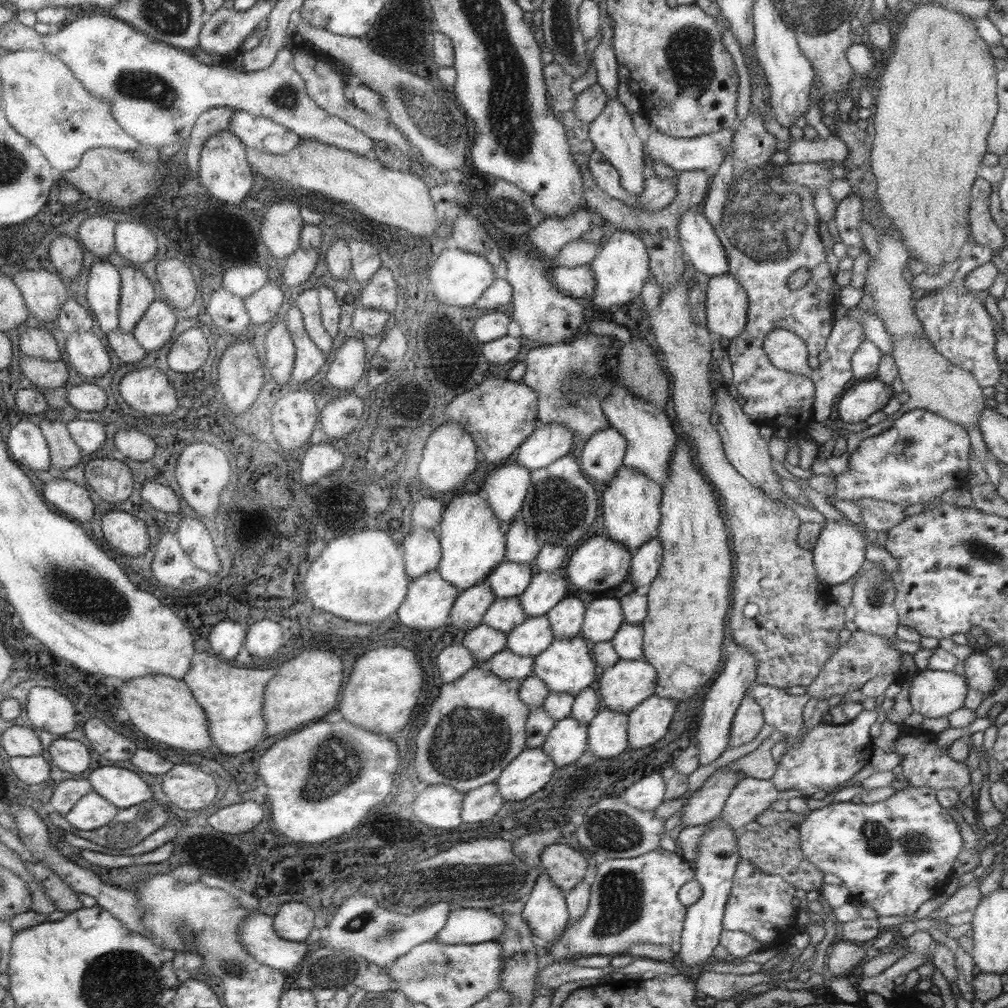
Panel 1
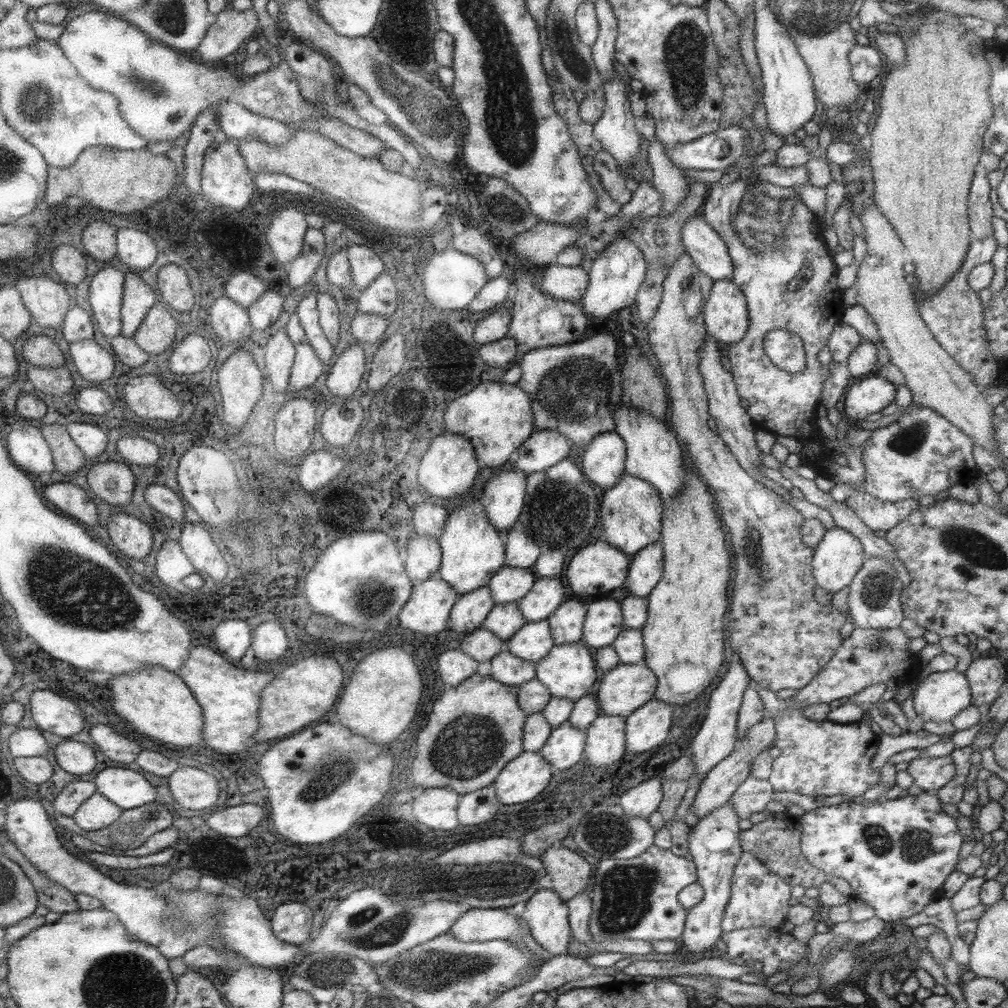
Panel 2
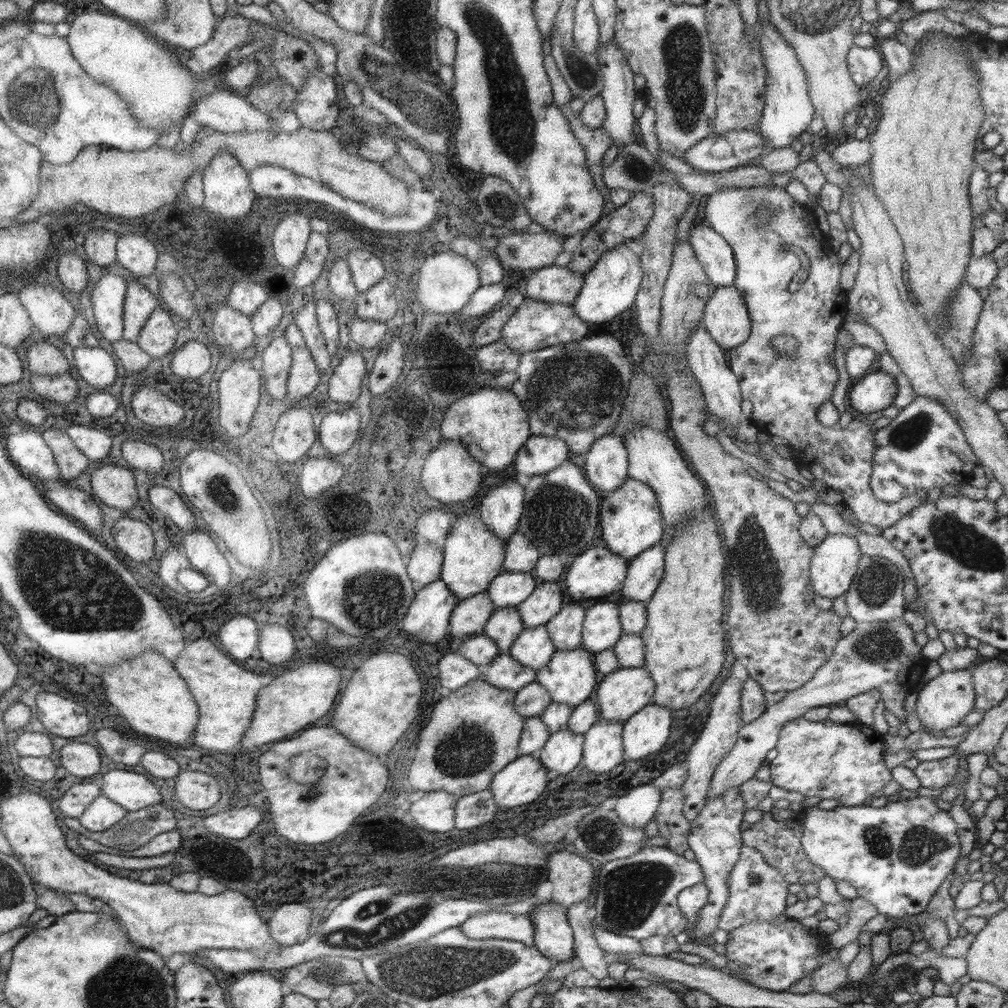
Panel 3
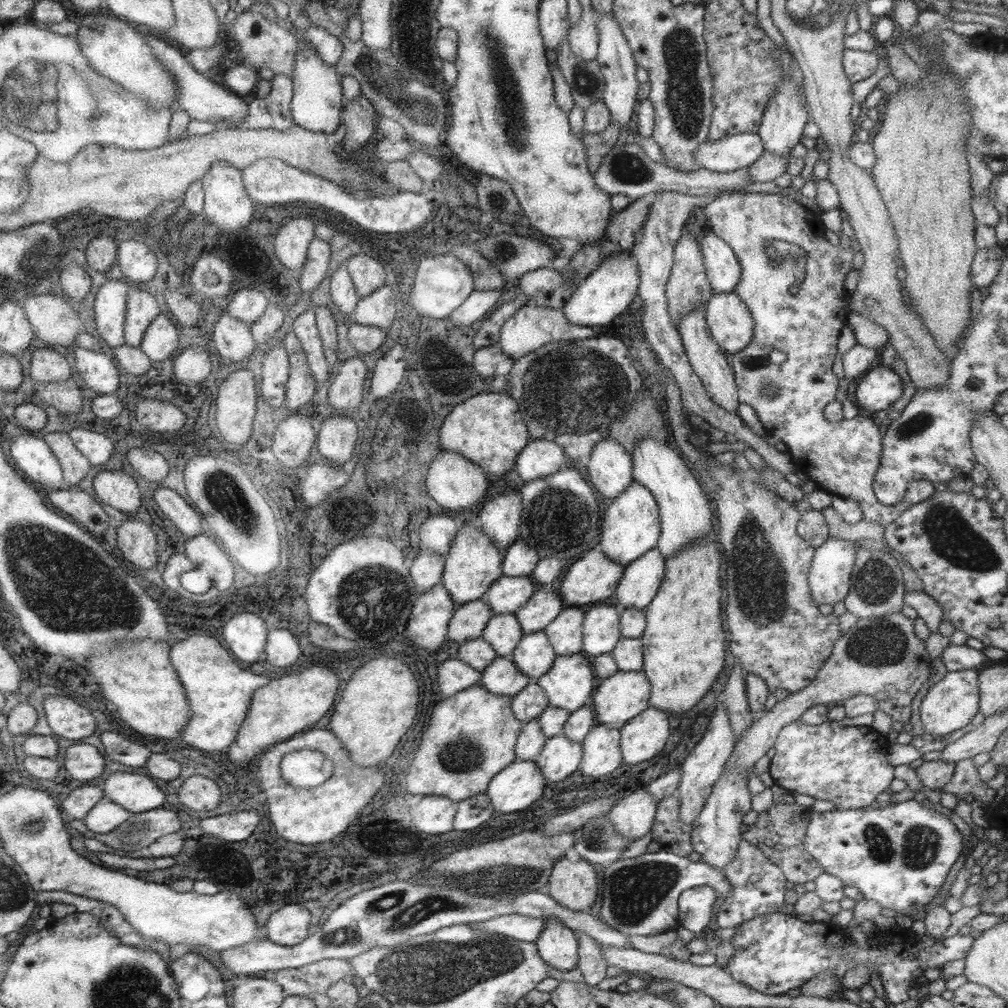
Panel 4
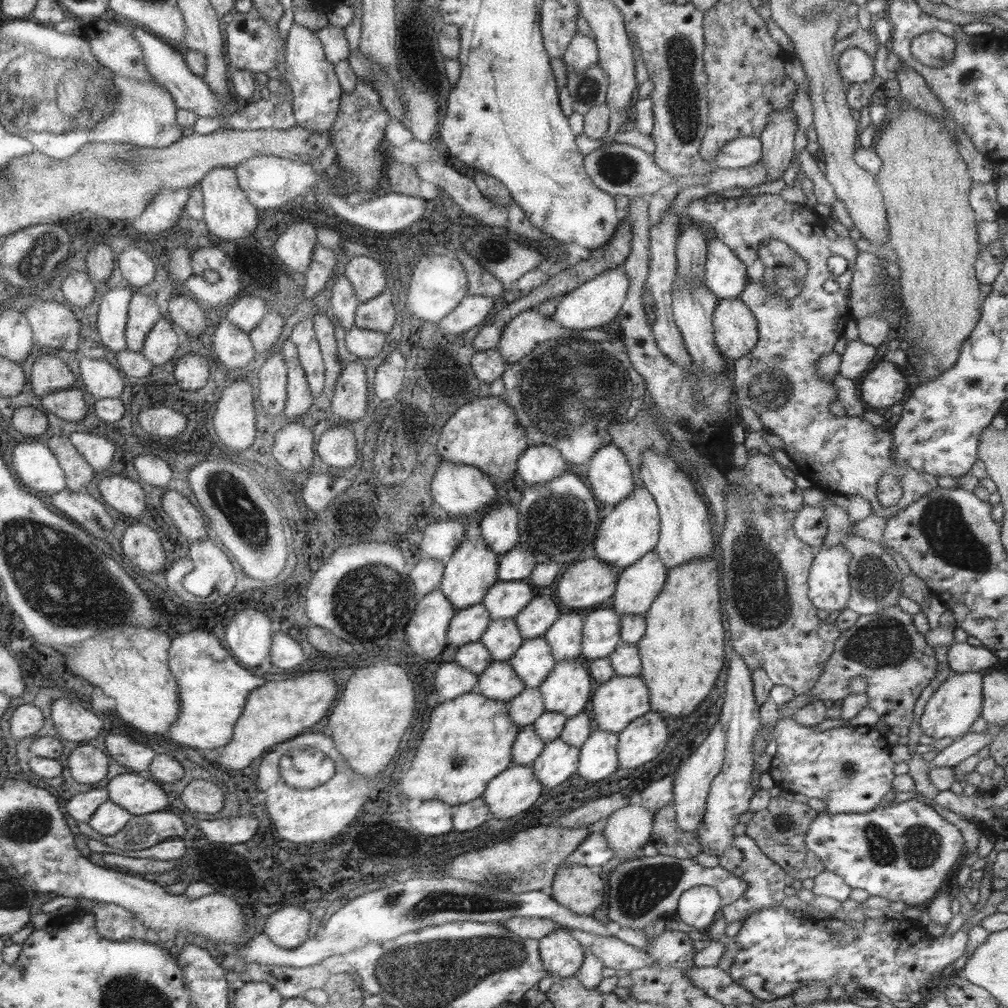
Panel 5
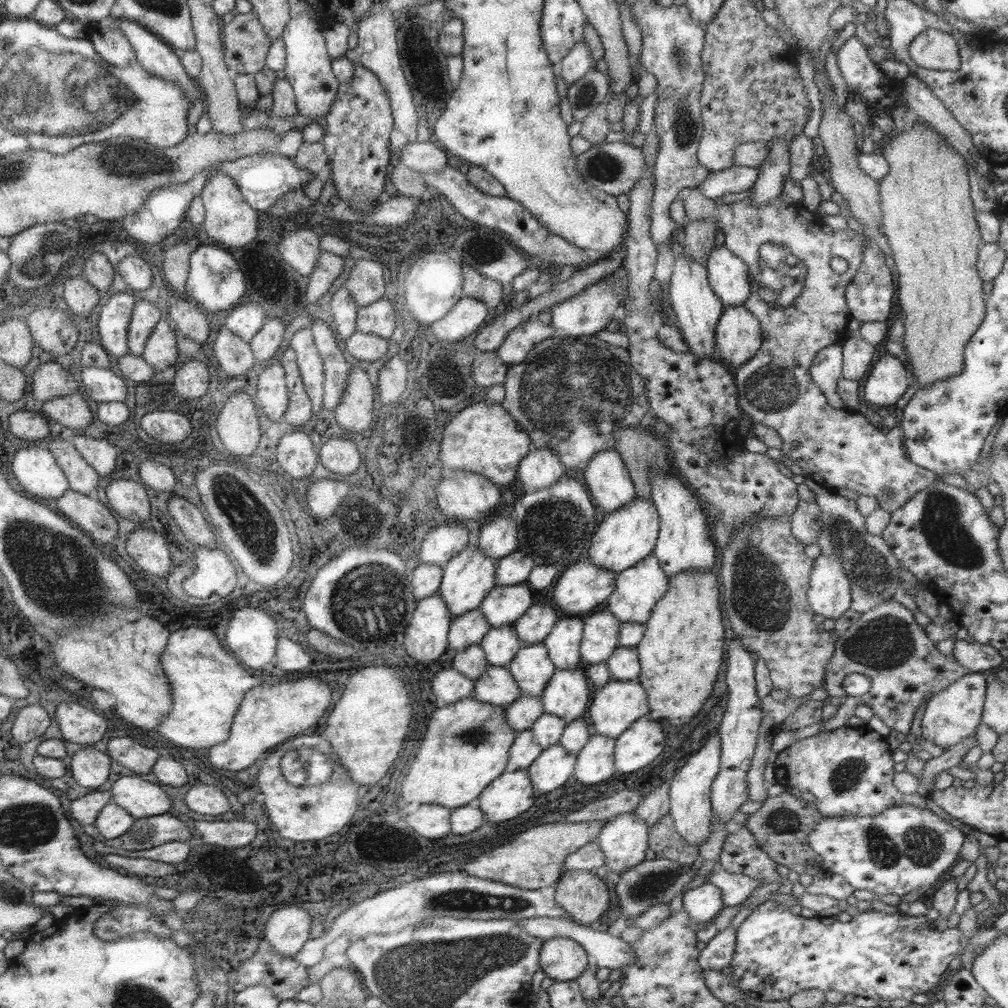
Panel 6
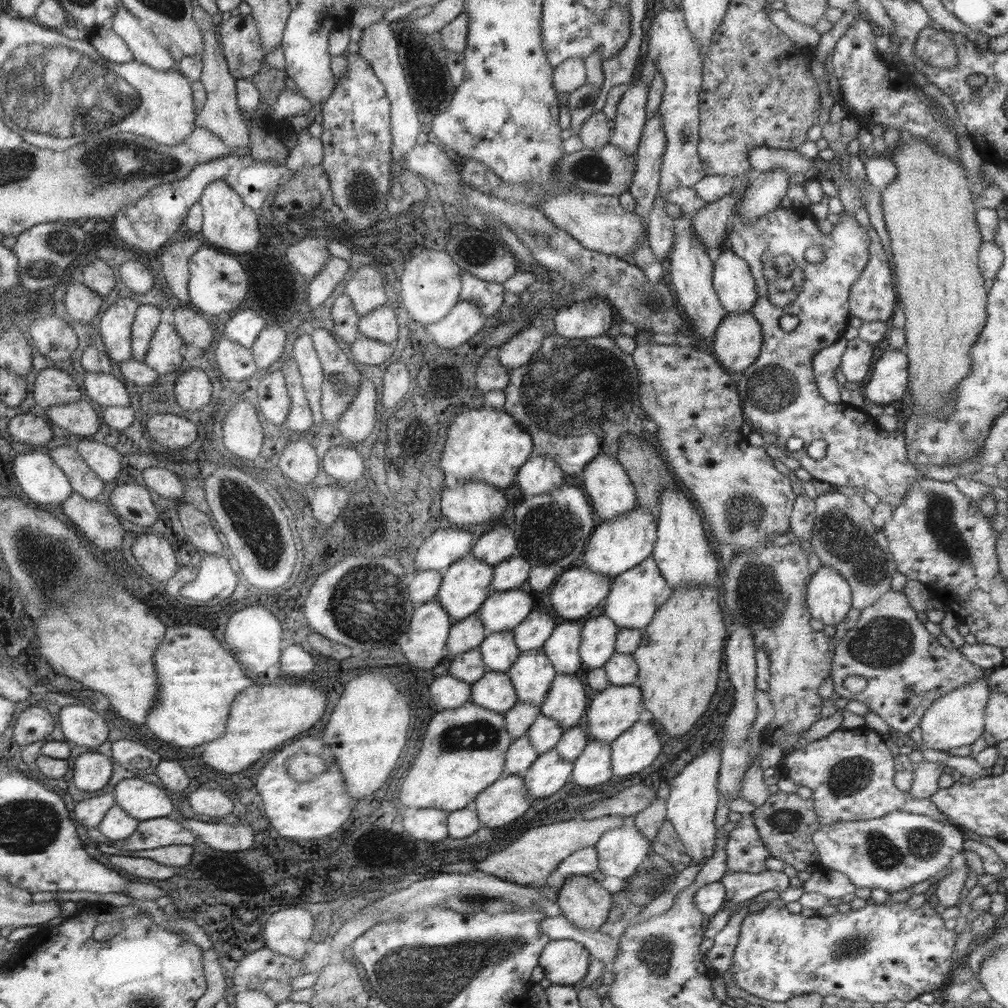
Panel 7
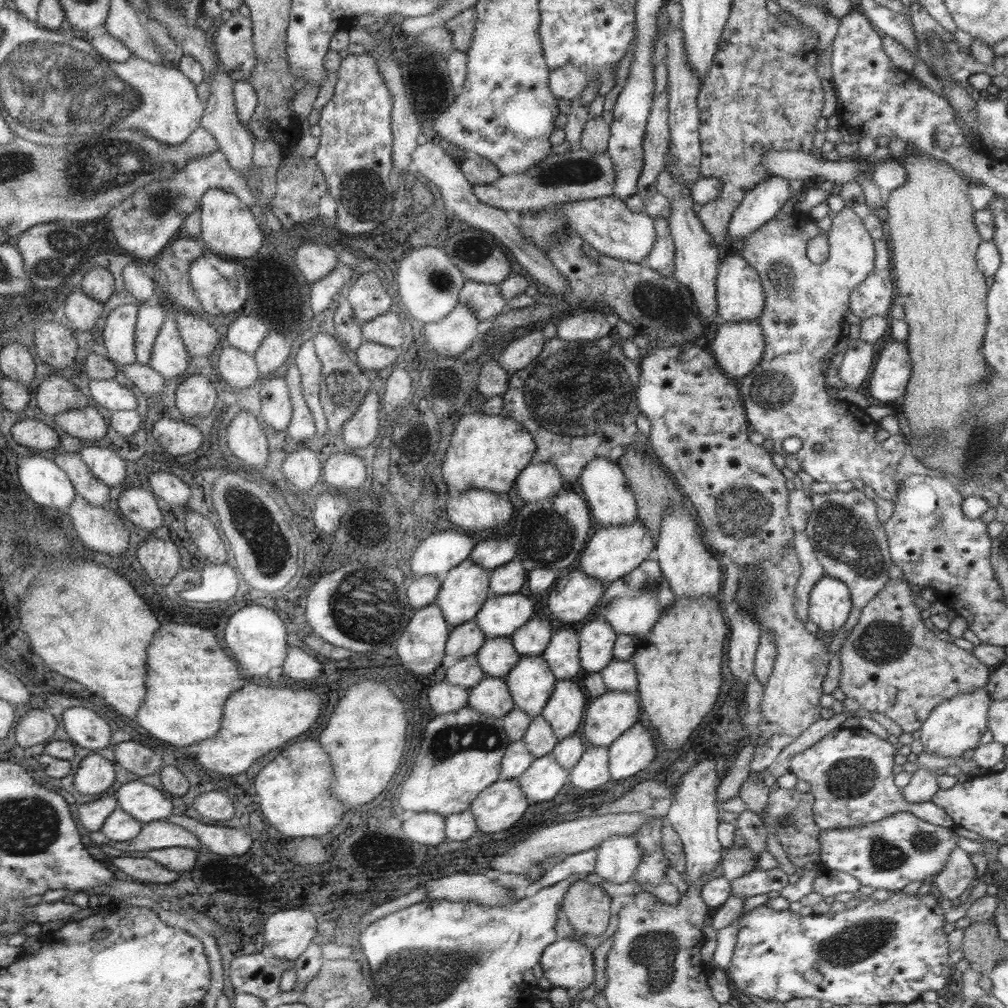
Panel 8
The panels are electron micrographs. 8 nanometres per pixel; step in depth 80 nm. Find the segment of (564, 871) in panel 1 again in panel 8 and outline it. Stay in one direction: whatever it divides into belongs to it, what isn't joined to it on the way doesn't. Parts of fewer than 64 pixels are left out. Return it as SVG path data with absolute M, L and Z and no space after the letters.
M574 880L565 891L561 909L568 923L584 935L601 936L609 922L610 896L601 884Z

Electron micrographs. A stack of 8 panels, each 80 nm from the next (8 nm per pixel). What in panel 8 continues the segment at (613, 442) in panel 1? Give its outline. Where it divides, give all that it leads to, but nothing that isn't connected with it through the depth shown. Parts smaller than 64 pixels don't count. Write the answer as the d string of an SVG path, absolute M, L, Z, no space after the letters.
M603 457L592 458L580 472L578 484L590 513L603 527L631 524L637 517L633 491L616 461Z

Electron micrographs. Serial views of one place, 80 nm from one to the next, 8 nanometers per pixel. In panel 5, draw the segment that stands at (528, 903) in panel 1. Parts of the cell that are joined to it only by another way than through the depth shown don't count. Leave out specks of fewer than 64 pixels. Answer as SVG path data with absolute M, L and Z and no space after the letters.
M555 929L538 939L538 953L552 978L575 974L583 960L581 944L565 929Z

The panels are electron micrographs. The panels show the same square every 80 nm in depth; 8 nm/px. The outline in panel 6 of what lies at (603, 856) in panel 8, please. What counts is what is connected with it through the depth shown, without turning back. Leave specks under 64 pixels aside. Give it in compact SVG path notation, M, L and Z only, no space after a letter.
M634 810L622 812L606 821L600 828L597 840L604 854L604 865L607 866L607 870L618 874L645 858L644 852L648 848L648 826L640 820Z

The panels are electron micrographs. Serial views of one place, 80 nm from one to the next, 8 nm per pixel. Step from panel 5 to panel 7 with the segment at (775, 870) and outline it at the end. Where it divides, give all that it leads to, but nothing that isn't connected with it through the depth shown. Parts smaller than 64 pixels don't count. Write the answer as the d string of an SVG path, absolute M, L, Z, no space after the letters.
M743 814L721 844L725 849L727 872L765 872L765 860L770 854L760 841L750 814Z

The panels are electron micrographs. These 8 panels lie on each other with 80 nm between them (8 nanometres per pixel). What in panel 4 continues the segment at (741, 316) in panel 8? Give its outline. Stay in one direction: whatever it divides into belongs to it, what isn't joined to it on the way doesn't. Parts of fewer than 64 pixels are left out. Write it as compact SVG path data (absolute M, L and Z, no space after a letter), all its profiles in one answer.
M706 226L701 238L695 238L702 254L705 275L714 293L733 291L741 278L741 267L732 248Z

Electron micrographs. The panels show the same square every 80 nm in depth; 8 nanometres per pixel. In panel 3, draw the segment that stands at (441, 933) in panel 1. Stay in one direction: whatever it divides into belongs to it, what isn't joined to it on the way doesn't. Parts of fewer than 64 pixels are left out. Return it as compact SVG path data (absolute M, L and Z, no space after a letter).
M487 912L469 916L458 927L467 938L503 938L534 946L531 921L523 914Z

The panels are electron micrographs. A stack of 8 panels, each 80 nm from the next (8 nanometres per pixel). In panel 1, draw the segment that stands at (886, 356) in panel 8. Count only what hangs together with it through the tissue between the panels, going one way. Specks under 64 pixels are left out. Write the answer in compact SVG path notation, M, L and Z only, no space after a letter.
M873 376L849 387L837 404L838 419L843 422L863 422L868 416L882 411L895 394L891 385L883 384Z

